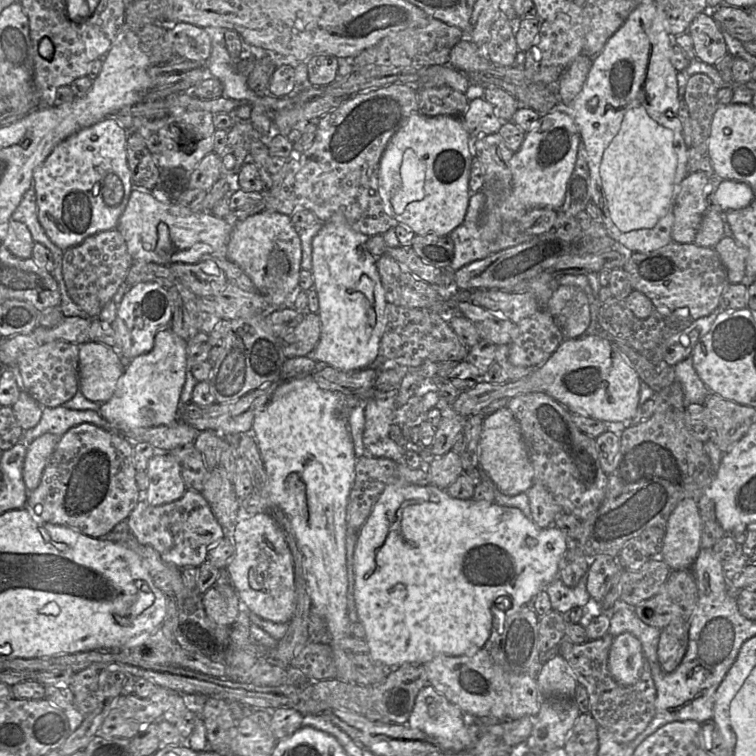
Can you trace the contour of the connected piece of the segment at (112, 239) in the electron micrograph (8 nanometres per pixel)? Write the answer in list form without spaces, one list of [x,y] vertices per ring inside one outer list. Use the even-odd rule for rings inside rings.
[[[116,228],[87,237],[63,253],[62,273],[69,296],[90,317],[98,317],[102,308],[113,300],[134,262],[123,235]]]

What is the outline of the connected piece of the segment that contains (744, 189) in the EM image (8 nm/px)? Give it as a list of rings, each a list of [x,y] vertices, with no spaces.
[[[722,180],[717,190],[712,193],[712,203],[721,212],[744,208],[753,198],[754,193],[749,185],[732,180]]]

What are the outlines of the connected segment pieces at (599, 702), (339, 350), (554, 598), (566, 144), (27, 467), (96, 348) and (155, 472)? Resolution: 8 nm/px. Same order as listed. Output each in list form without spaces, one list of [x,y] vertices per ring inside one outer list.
[[[608,633],[602,638],[588,640],[583,644],[574,644],[563,639],[558,645],[558,654],[566,660],[578,684],[586,688],[589,696],[589,712],[598,726],[608,730],[616,742],[626,744],[641,734],[653,719],[657,691],[650,666],[645,658],[637,683],[623,686],[614,680],[608,667],[609,651],[613,640],[614,638]]]
[[[343,221],[323,223],[312,240],[313,289],[318,296],[321,336],[307,357],[341,371],[376,365],[387,324],[385,289],[376,257],[366,247],[367,235],[354,231]]]
[[[588,573],[585,574],[575,587],[566,586],[557,577],[547,587],[552,610],[566,615],[574,607],[583,607],[591,599],[587,591]]]
[[[553,110],[540,117],[528,132],[510,162],[512,192],[526,210],[548,207],[559,210],[564,203],[567,183],[573,172],[578,147],[581,143],[573,118],[560,110]]]
[[[45,433],[27,446],[22,477],[29,492],[38,487],[48,459],[55,450],[59,439],[60,437],[55,434]]]
[[[87,341],[79,345],[79,390],[90,401],[108,401],[125,366],[113,347]]]
[[[156,452],[145,471],[148,488],[142,493],[150,505],[168,504],[184,495],[187,488],[181,476],[181,466],[169,452]]]

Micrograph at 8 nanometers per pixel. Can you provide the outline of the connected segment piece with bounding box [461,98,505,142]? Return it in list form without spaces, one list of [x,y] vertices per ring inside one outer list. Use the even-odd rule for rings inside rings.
[[[484,98],[469,101],[468,109],[461,120],[472,142],[482,135],[498,133],[505,123],[496,116],[493,106]]]

